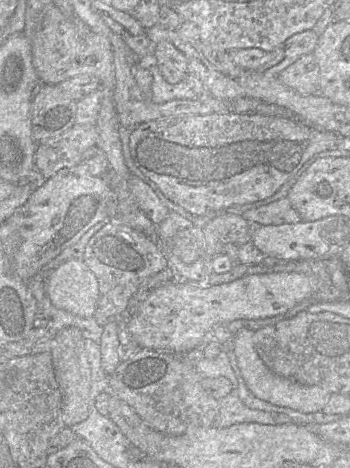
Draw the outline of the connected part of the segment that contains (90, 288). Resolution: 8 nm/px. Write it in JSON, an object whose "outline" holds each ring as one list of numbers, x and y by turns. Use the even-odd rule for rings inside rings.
{"outline":[[70,259,47,272,46,294,53,306,82,318,94,317,99,300,95,274,79,259]]}

